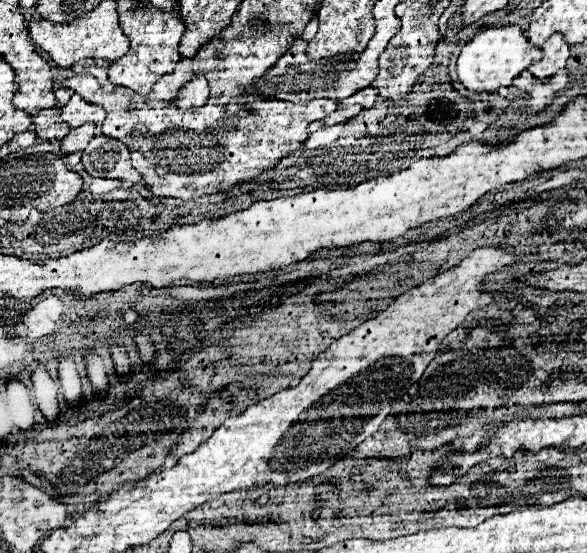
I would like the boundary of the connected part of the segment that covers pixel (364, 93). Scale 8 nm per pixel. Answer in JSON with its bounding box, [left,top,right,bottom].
[342,86,378,108]

